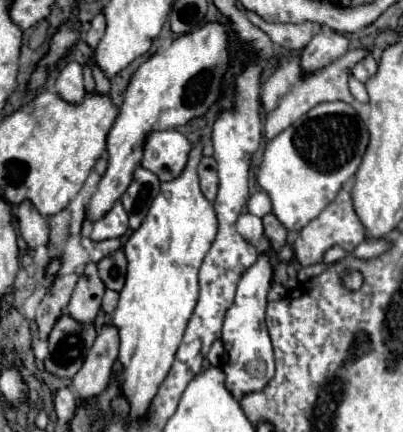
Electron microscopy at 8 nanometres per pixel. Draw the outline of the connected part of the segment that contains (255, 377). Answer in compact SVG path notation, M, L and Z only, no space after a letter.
M261 253L257 261L243 273L237 285L235 303L225 315L223 321L223 347L225 357L221 363L221 369L225 371L225 385L233 393L235 399L241 399L249 391L259 391L271 381L275 375L275 363L273 363L273 347L265 325L265 307L267 307L267 295L271 291L271 279L273 279L273 265L269 253Z

